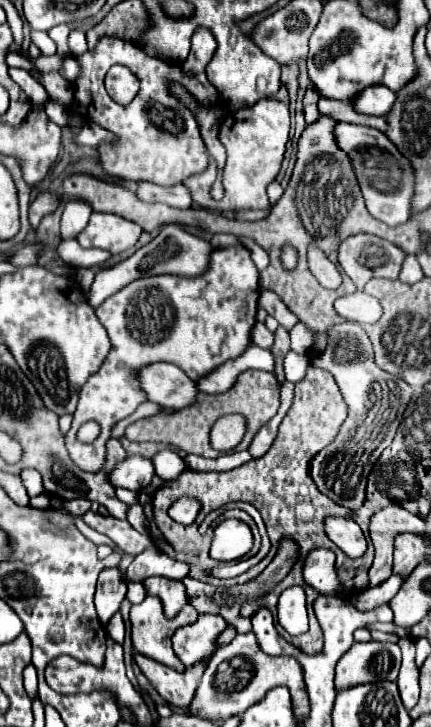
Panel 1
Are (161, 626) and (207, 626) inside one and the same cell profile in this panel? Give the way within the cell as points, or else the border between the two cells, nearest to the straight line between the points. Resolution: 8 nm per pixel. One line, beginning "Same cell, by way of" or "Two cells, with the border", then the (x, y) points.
Two cells, with the border (186, 668), (186, 665), (173, 651), (172, 638), (177, 629), (185, 625), (192, 625), (197, 621), (198, 616)

